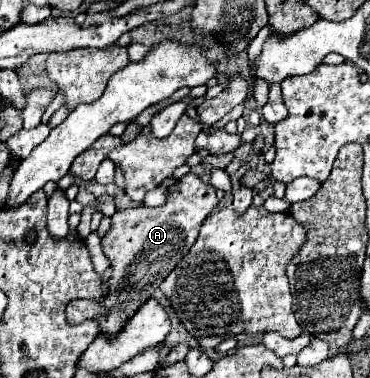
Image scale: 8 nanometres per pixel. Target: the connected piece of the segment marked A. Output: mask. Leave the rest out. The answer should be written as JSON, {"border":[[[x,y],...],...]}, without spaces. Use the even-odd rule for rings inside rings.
{"border":[[[186,174],[178,178],[166,196],[166,202],[158,208],[138,206],[128,210],[118,210],[112,216],[112,228],[102,238],[104,254],[112,262],[114,274],[108,282],[108,296],[104,306],[88,306],[88,300],[72,300],[66,306],[66,320],[74,326],[88,318],[100,320],[102,334],[116,334],[124,322],[144,304],[158,284],[176,268],[180,258],[192,248],[198,238],[202,222],[218,208],[216,188],[204,184],[196,174]]]}

